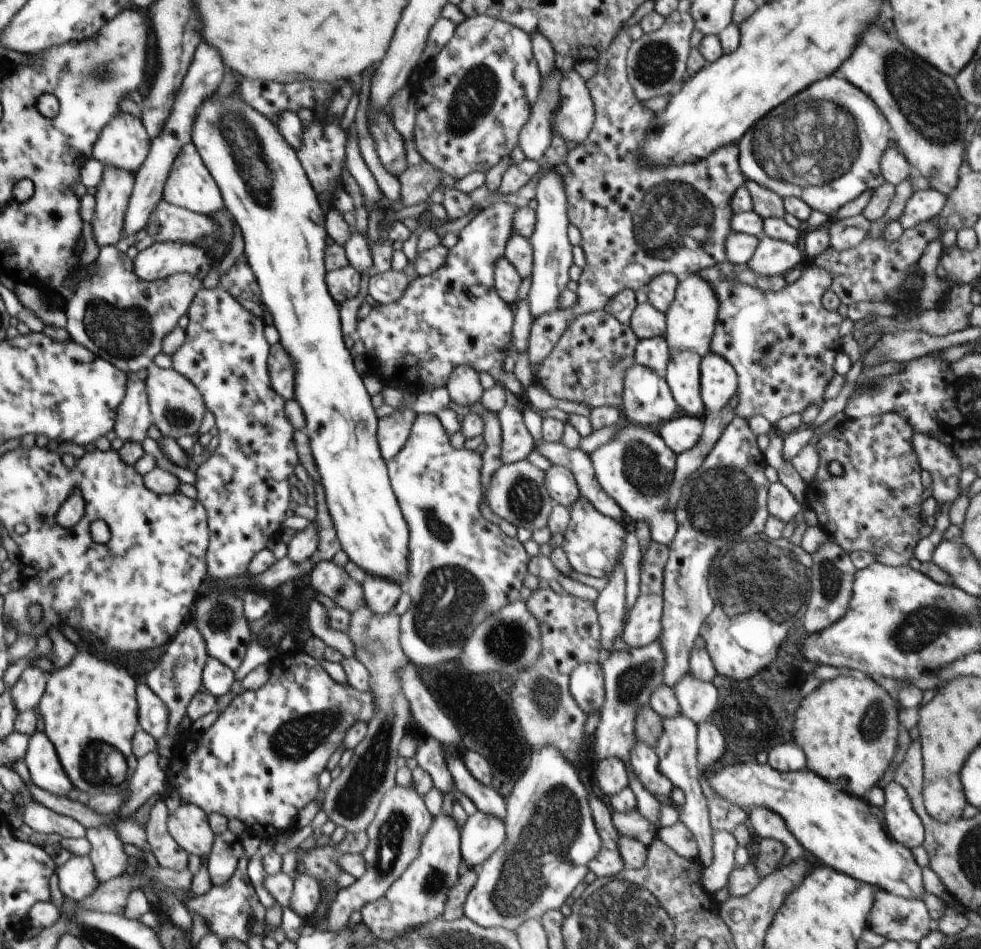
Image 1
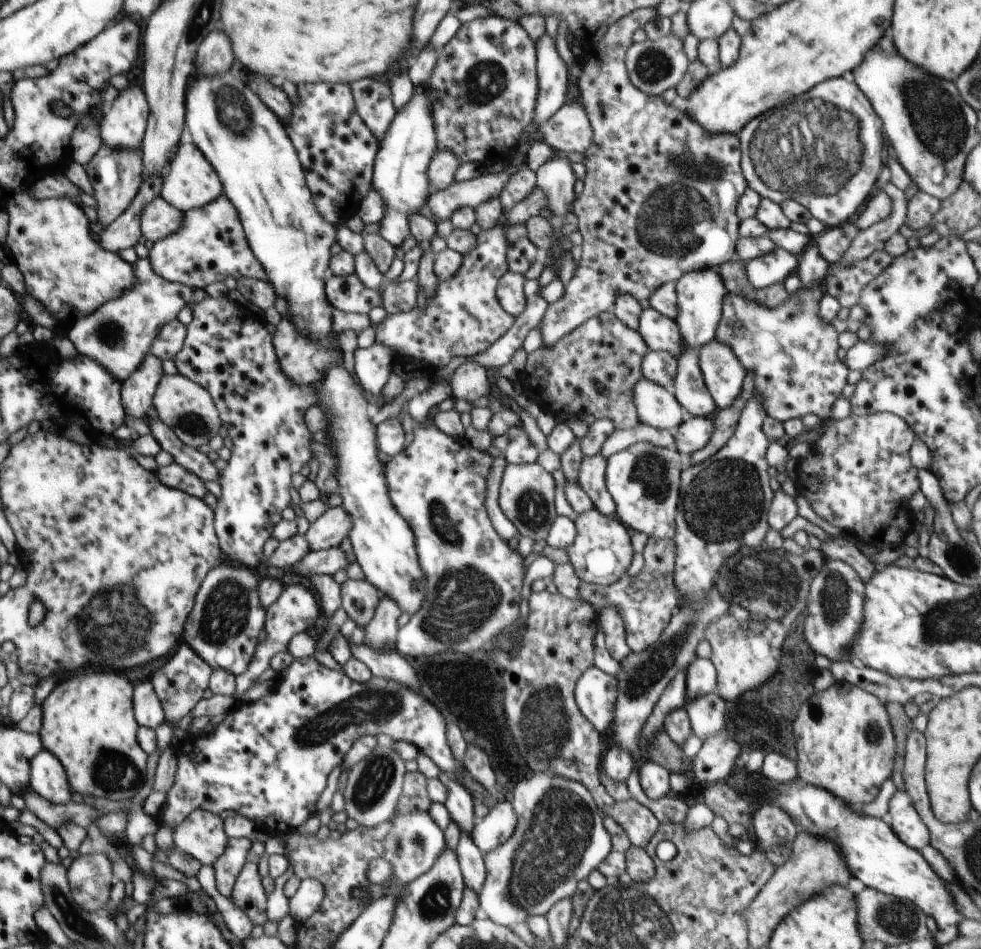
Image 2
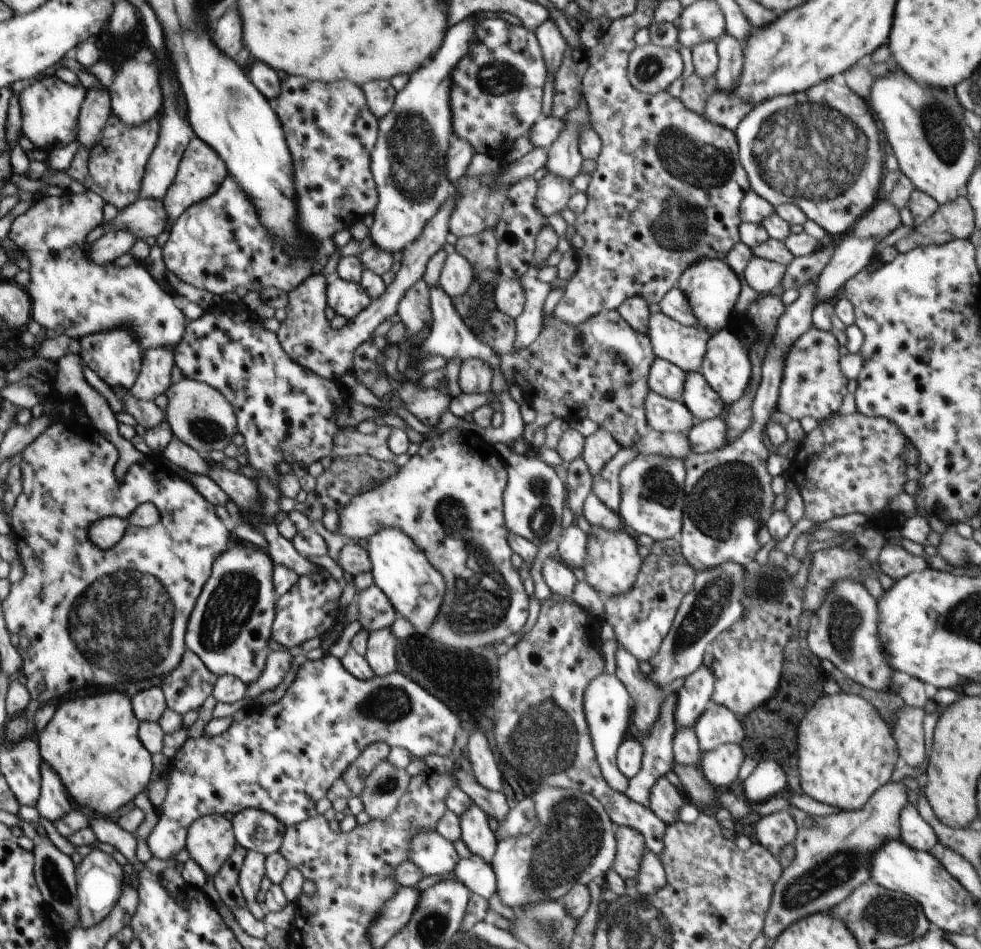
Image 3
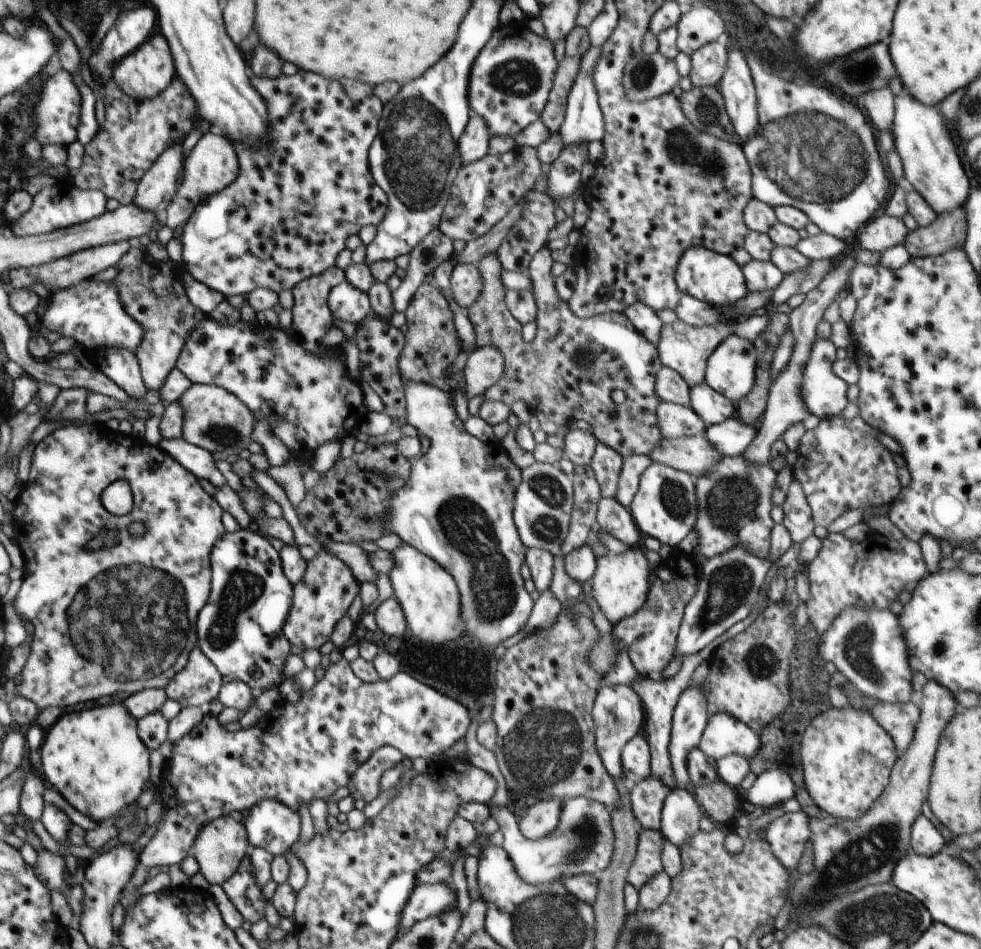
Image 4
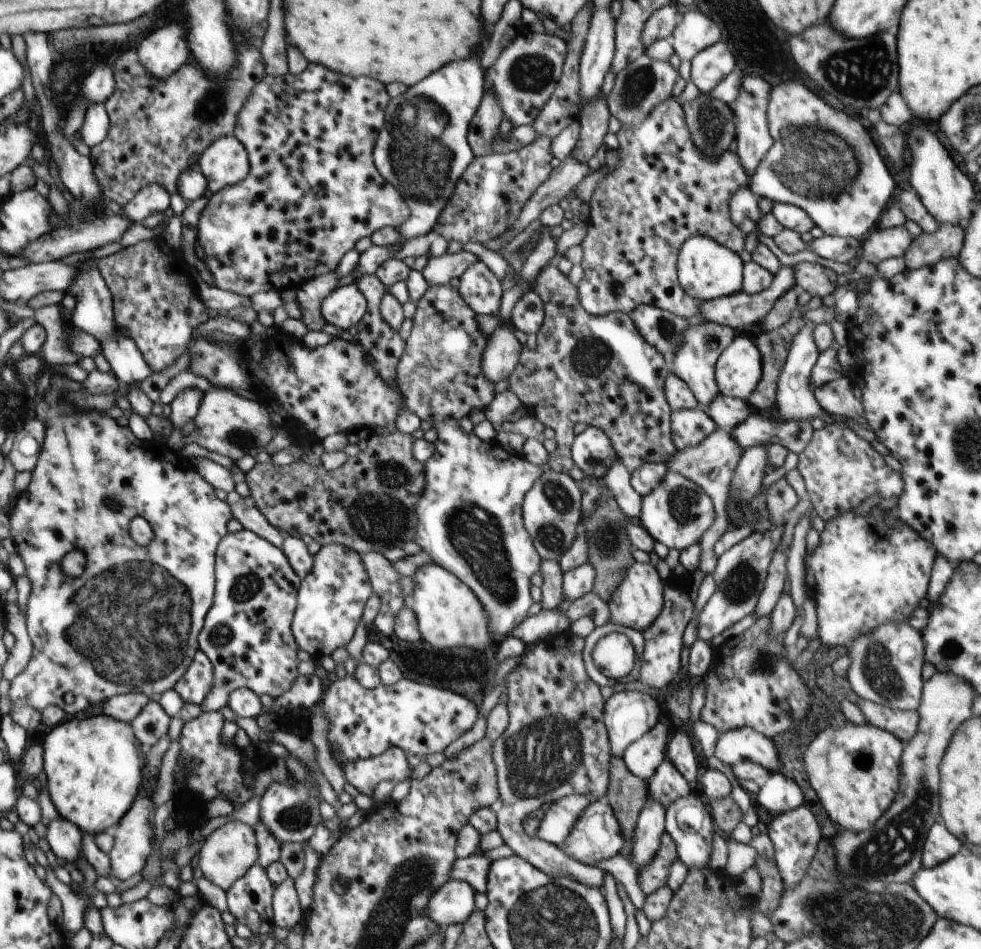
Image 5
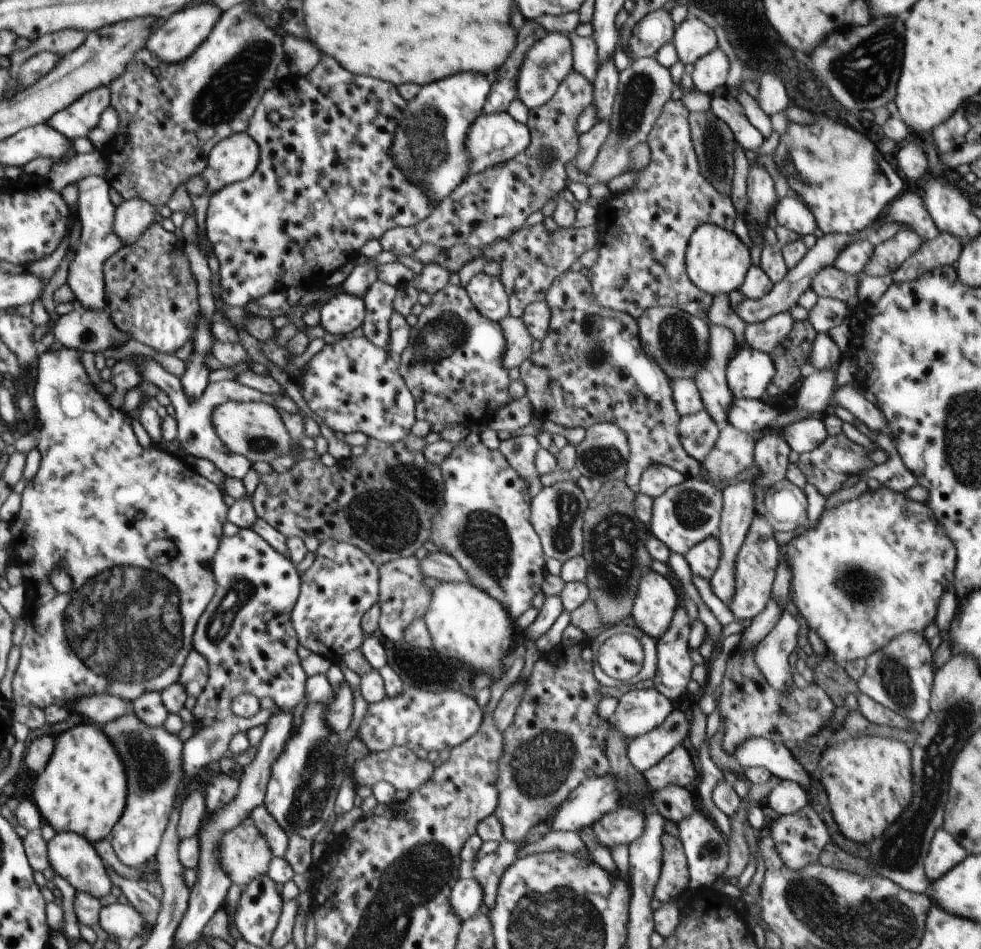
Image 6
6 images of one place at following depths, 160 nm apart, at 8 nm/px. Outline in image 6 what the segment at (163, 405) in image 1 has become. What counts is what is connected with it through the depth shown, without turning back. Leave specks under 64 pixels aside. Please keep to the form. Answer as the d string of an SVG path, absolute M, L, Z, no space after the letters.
M226 401L213 410L213 427L220 440L231 450L245 456L251 463L272 460L292 454L293 441L284 427L278 409L265 402Z

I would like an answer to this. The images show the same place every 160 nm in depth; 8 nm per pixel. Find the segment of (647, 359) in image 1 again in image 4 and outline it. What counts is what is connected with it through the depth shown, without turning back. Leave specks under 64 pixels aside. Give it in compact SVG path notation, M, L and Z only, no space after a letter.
M663 366L657 372L655 391L662 401L686 408L691 406L690 387L682 376L671 368Z

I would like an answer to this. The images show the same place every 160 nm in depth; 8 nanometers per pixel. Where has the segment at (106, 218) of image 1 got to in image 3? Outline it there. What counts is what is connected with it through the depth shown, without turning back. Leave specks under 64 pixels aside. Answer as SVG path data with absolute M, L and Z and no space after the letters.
M160 112L154 115L149 122L135 127L123 123L111 113L101 132L101 138L91 148L89 154L89 173L86 178L86 188L98 193L107 203L114 204L120 212L129 204L136 203L140 198L141 183L144 181L148 162L161 136Z

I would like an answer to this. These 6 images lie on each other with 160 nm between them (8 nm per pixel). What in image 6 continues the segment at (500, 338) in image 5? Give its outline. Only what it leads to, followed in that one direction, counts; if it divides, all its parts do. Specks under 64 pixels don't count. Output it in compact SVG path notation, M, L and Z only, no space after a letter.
M509 314L499 323L506 339L503 365L510 370L515 366L520 366L526 357L533 353L532 342L534 342L534 338L528 332L521 317L513 317Z

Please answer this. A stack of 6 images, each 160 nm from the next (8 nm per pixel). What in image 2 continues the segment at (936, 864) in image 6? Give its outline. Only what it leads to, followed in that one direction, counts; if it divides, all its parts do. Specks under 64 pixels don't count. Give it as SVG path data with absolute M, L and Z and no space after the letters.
M896 791L889 802L886 819L898 838L914 850L920 851L930 844L929 830L916 812L911 796L905 791Z

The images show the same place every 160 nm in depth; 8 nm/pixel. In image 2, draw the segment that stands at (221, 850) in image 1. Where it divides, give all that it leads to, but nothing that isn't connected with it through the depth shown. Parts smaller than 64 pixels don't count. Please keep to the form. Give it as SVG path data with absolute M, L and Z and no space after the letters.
M228 839L227 847L213 864L217 889L226 898L231 898L235 880L247 861L252 841L248 839Z

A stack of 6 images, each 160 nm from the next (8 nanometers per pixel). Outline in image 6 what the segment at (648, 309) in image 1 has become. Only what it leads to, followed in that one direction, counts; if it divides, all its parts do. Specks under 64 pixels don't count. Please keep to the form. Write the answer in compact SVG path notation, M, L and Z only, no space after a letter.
M712 324L707 360L694 380L700 391L705 411L720 427L728 424L728 411L735 399L727 385L725 370L728 361L738 347L731 329L725 325L714 326Z

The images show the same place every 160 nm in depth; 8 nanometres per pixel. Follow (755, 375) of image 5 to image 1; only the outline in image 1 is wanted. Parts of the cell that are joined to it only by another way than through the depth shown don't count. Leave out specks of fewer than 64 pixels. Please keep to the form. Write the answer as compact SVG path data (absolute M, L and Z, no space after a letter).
M710 351L701 360L701 397L706 413L722 410L737 394L738 375L719 354Z

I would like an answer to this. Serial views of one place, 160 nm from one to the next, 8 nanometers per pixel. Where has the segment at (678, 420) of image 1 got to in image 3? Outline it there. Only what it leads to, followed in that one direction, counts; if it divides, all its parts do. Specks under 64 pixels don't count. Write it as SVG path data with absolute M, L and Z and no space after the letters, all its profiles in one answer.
M723 416L696 421L687 437L695 453L709 453L721 449L728 444L726 421Z

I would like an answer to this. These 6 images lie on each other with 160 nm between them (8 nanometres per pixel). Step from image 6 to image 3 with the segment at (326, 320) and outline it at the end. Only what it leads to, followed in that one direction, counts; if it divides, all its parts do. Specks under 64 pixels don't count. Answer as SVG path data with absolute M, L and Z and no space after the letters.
M334 276L327 284L327 303L336 314L351 321L364 308L373 302L366 289L360 284L345 281Z

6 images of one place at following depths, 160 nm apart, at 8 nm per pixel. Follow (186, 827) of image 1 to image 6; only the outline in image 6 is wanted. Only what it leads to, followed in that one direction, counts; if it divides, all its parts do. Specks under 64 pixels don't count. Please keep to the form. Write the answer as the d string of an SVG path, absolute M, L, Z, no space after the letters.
M251 817L227 832L219 844L219 863L223 871L231 878L233 884L248 884L253 878L266 875L272 860L273 852L268 841L258 830Z

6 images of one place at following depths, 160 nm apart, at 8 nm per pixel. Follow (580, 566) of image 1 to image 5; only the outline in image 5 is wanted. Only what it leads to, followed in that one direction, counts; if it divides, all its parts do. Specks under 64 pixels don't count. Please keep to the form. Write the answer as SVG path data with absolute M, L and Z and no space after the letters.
M635 561L634 564L630 564L626 568L626 574L622 576L622 582L612 592L612 598L608 602L610 621L612 624L626 626L638 631L650 628L650 624L654 624L654 620L662 612L663 593L663 580L660 578L655 564L641 564Z

